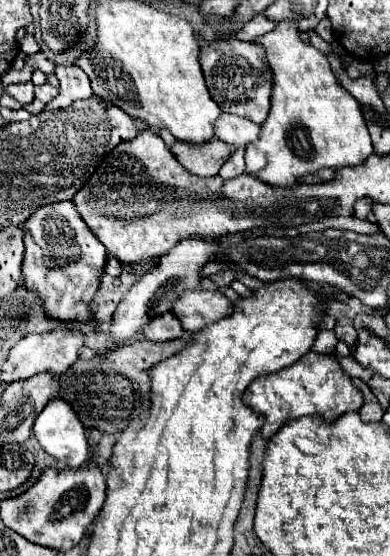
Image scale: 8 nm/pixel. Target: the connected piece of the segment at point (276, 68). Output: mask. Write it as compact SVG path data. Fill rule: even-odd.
M279 22L275 30L255 42L265 48L273 70L273 90L269 116L261 124L257 142L251 142L245 152L247 174L285 188L321 168L357 166L373 154L361 104L341 88L327 56L299 38L295 22Z

